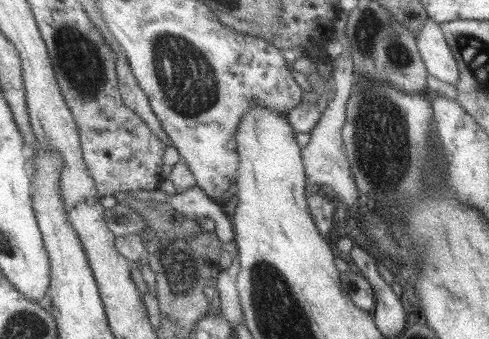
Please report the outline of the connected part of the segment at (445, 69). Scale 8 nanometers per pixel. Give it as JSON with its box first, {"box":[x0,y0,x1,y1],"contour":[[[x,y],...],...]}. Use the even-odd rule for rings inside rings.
{"box":[415,19,458,85],"contour":[[[427,19],[415,37],[417,50],[428,75],[438,81],[457,85],[458,69],[439,24]]]}

